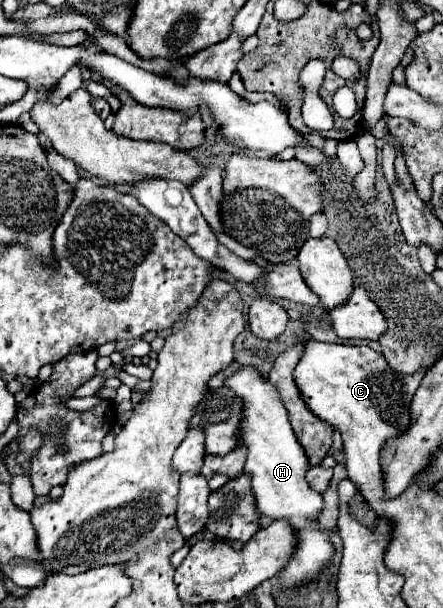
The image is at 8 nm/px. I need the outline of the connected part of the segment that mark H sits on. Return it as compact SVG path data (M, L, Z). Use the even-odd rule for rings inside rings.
M241 365L223 383L241 399L243 417L239 423L237 441L247 449L243 471L251 475L251 491L255 497L257 513L269 519L285 519L293 527L297 537L295 551L281 571L279 583L287 589L299 587L303 581L313 581L315 577L319 577L333 559L335 545L331 543L331 537L337 533L337 529L323 529L319 525L323 497L313 491L305 479L311 465L291 429L287 409L283 407L283 401L279 401L279 389L271 385L269 379L253 365Z

